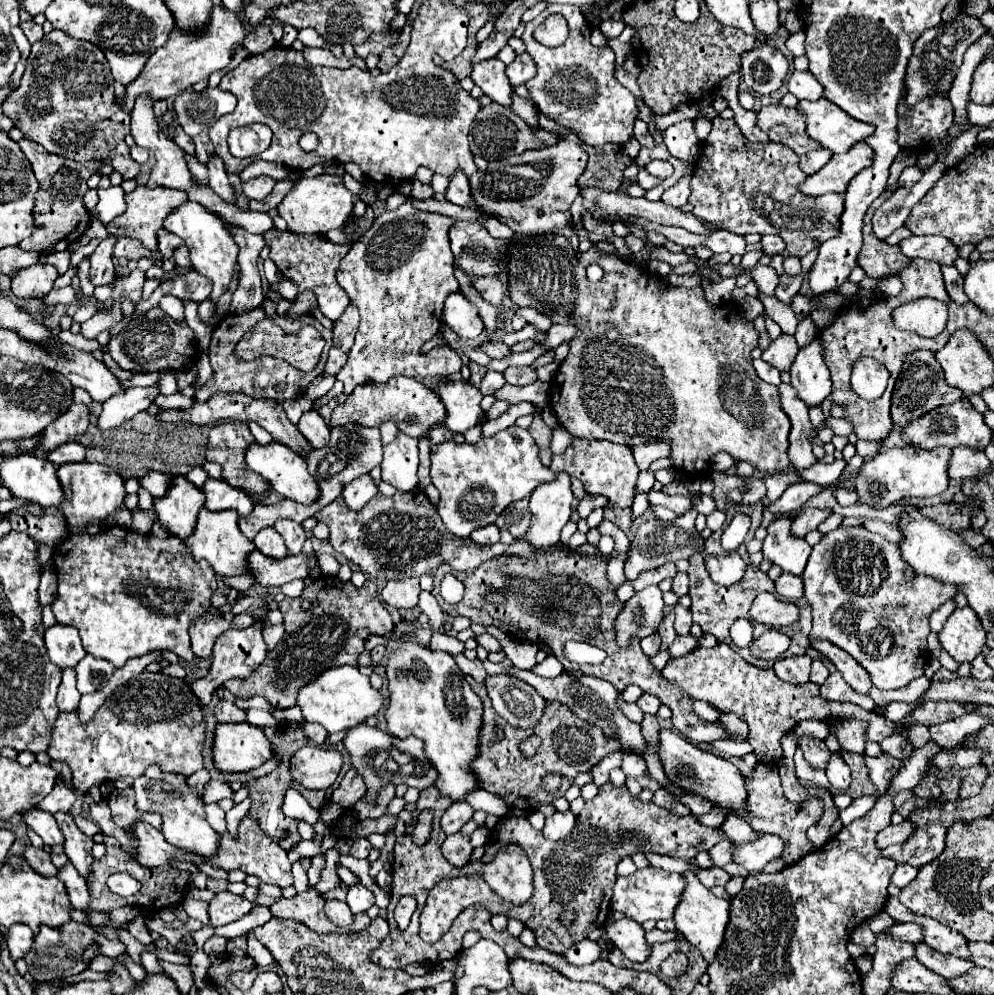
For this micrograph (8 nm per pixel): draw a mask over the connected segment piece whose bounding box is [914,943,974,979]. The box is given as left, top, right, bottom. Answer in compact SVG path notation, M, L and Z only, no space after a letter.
M918 943L916 945L916 953L914 957L924 963L930 971L942 975L942 977L956 977L960 973L966 973L968 969L974 967L974 963L970 961L960 961L958 957L944 957L942 953L936 953L934 949L930 949L926 943Z

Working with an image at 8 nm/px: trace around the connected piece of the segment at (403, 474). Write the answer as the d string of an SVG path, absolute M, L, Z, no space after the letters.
M400 433L390 445L384 447L384 461L380 467L382 481L400 491L414 489L418 483L418 439Z

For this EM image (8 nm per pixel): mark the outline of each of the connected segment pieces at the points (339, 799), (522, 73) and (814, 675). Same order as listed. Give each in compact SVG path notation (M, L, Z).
M350 769L350 771L344 775L340 787L332 793L330 801L342 805L344 809L350 809L364 793L366 793L366 785L364 785L362 775L360 775L356 769Z
M528 53L516 55L516 59L506 67L506 77L510 79L510 85L522 85L534 75L536 75L536 67L532 57L528 57Z
M814 659L812 661L812 673L810 673L810 681L816 683L816 685L822 685L828 677L828 669L826 665L820 661L820 659Z

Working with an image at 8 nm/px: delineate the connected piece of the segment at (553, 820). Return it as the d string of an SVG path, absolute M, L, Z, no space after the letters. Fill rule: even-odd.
M556 811L552 817L546 817L542 835L550 841L558 841L568 837L568 833L572 833L574 827L576 827L576 815L572 811Z

